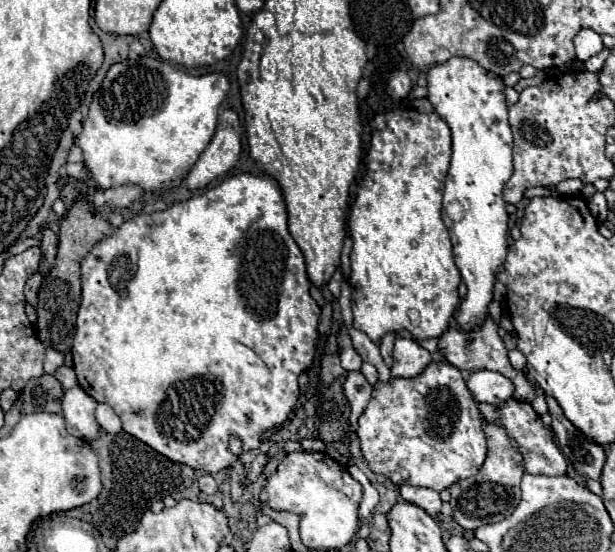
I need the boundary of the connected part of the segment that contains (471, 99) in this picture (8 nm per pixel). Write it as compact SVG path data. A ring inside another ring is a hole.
M451 57L451 61L445 61L443 65L429 65L425 77L429 89L427 99L435 113L449 125L453 137L453 157L445 181L443 209L447 209L451 201L459 201L463 217L453 221L443 213L443 221L451 235L455 265L467 285L467 297L455 319L469 331L487 319L495 275L501 271L507 255L507 211L501 193L513 173L513 139L507 123L505 83L469 57Z

